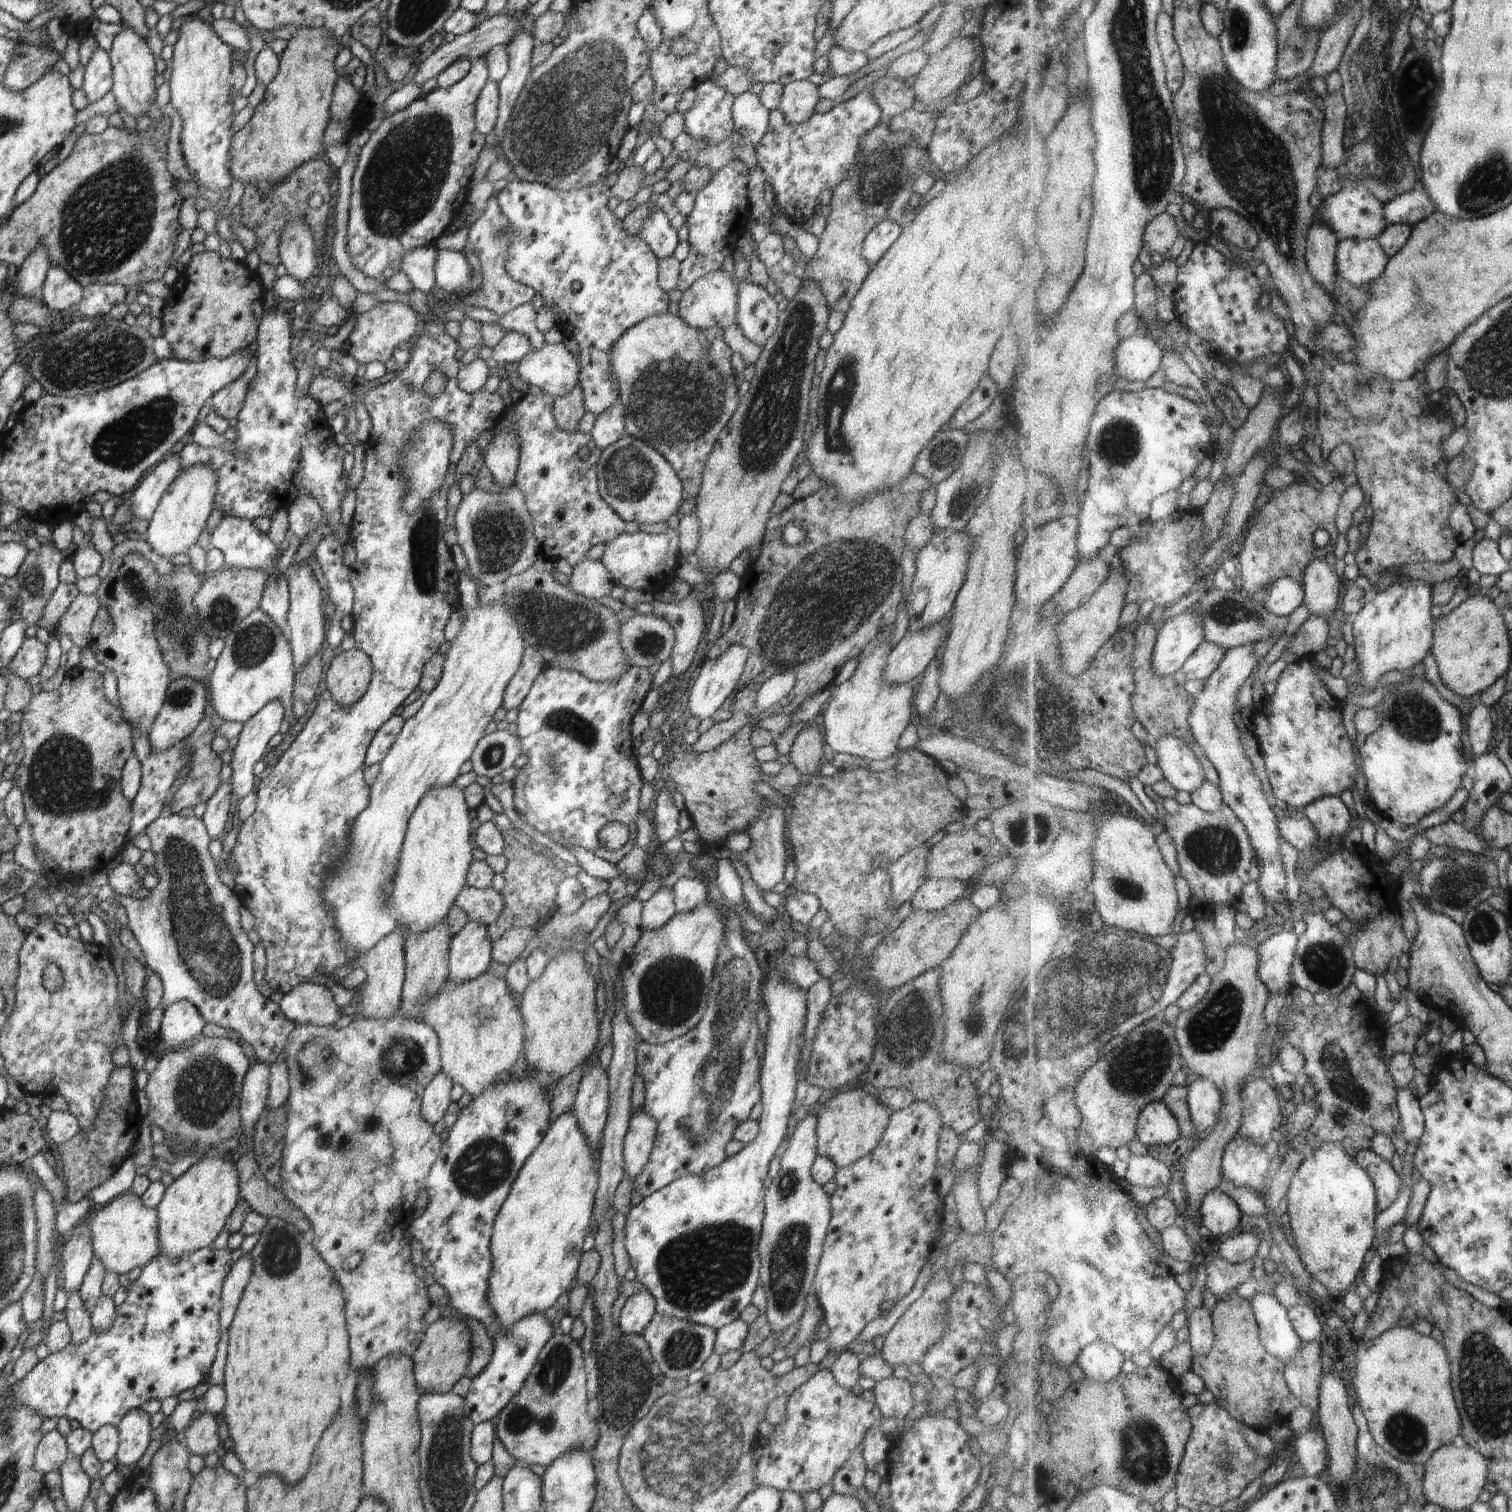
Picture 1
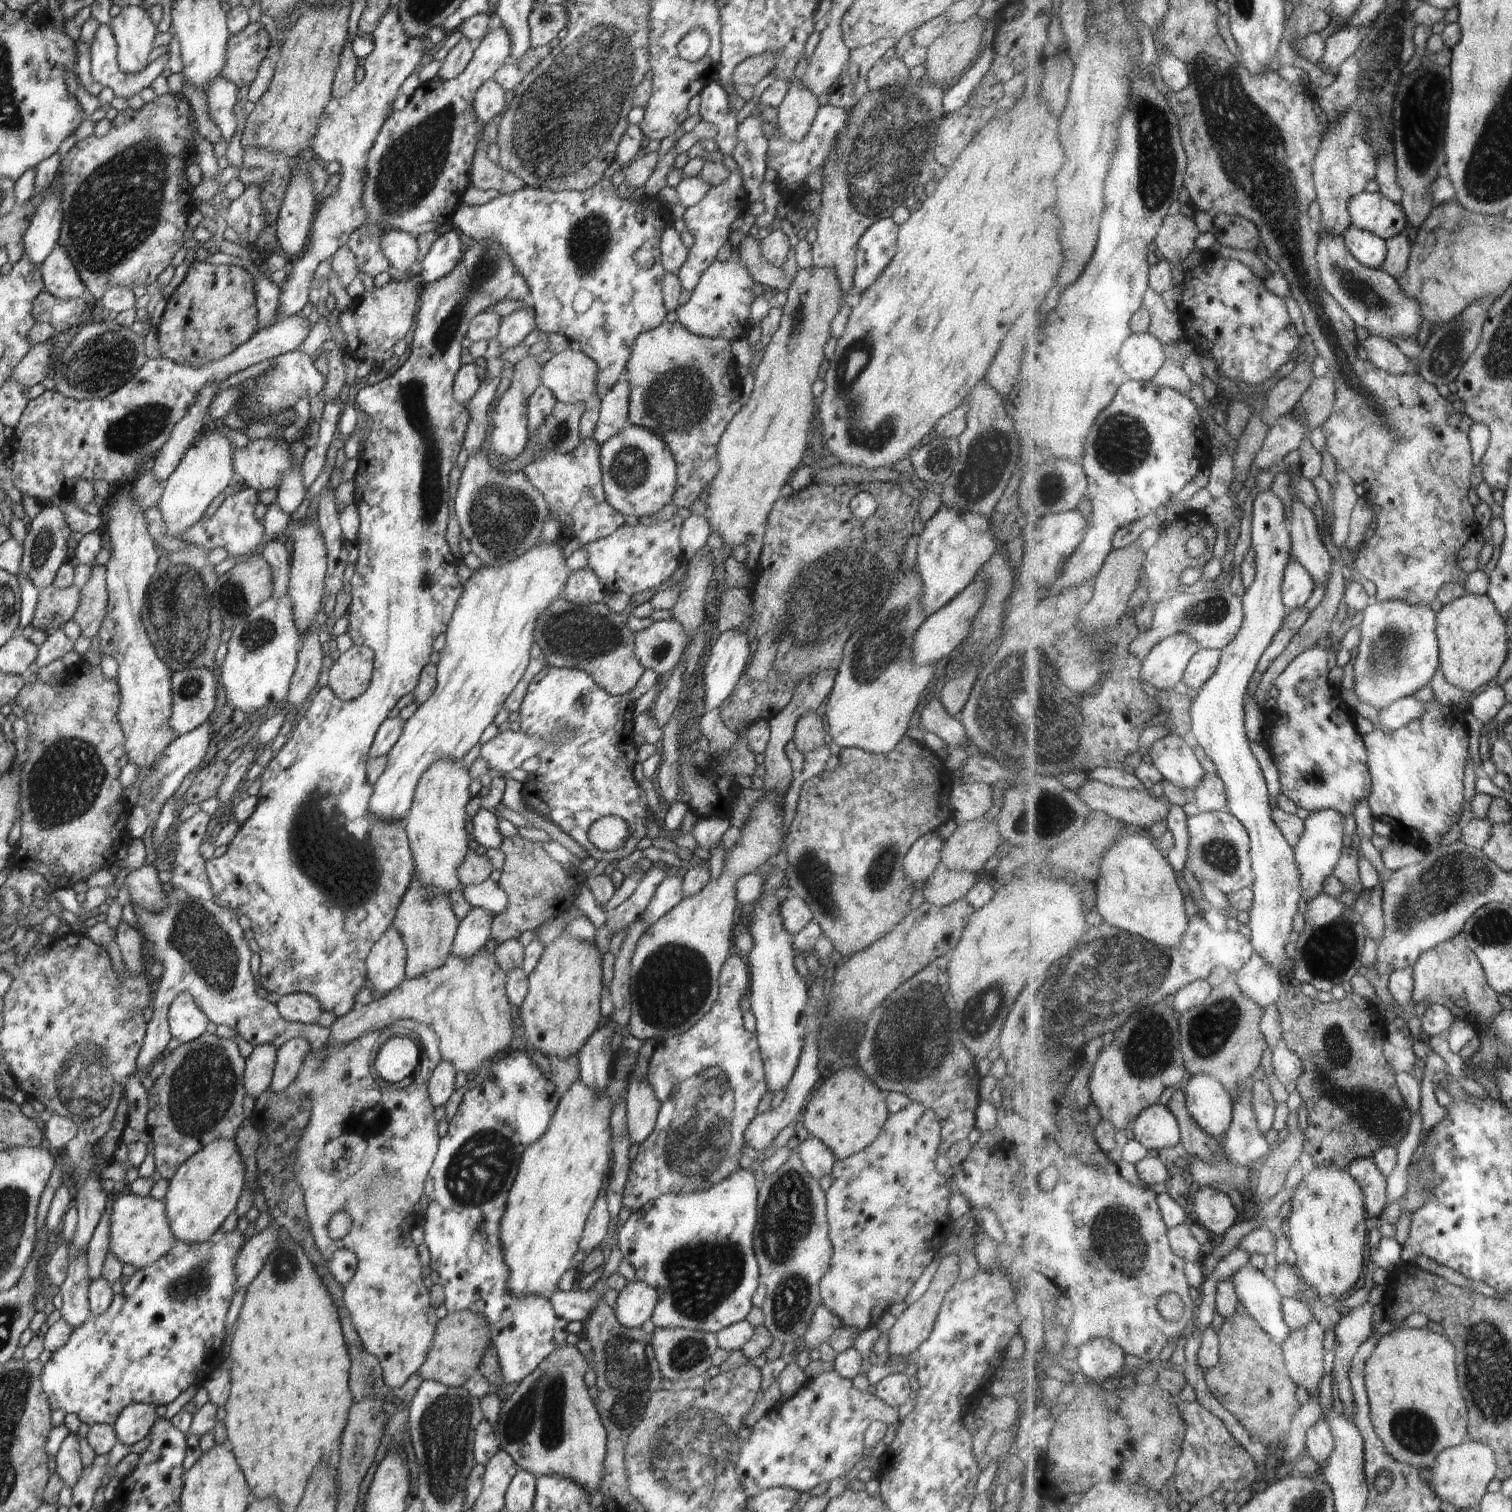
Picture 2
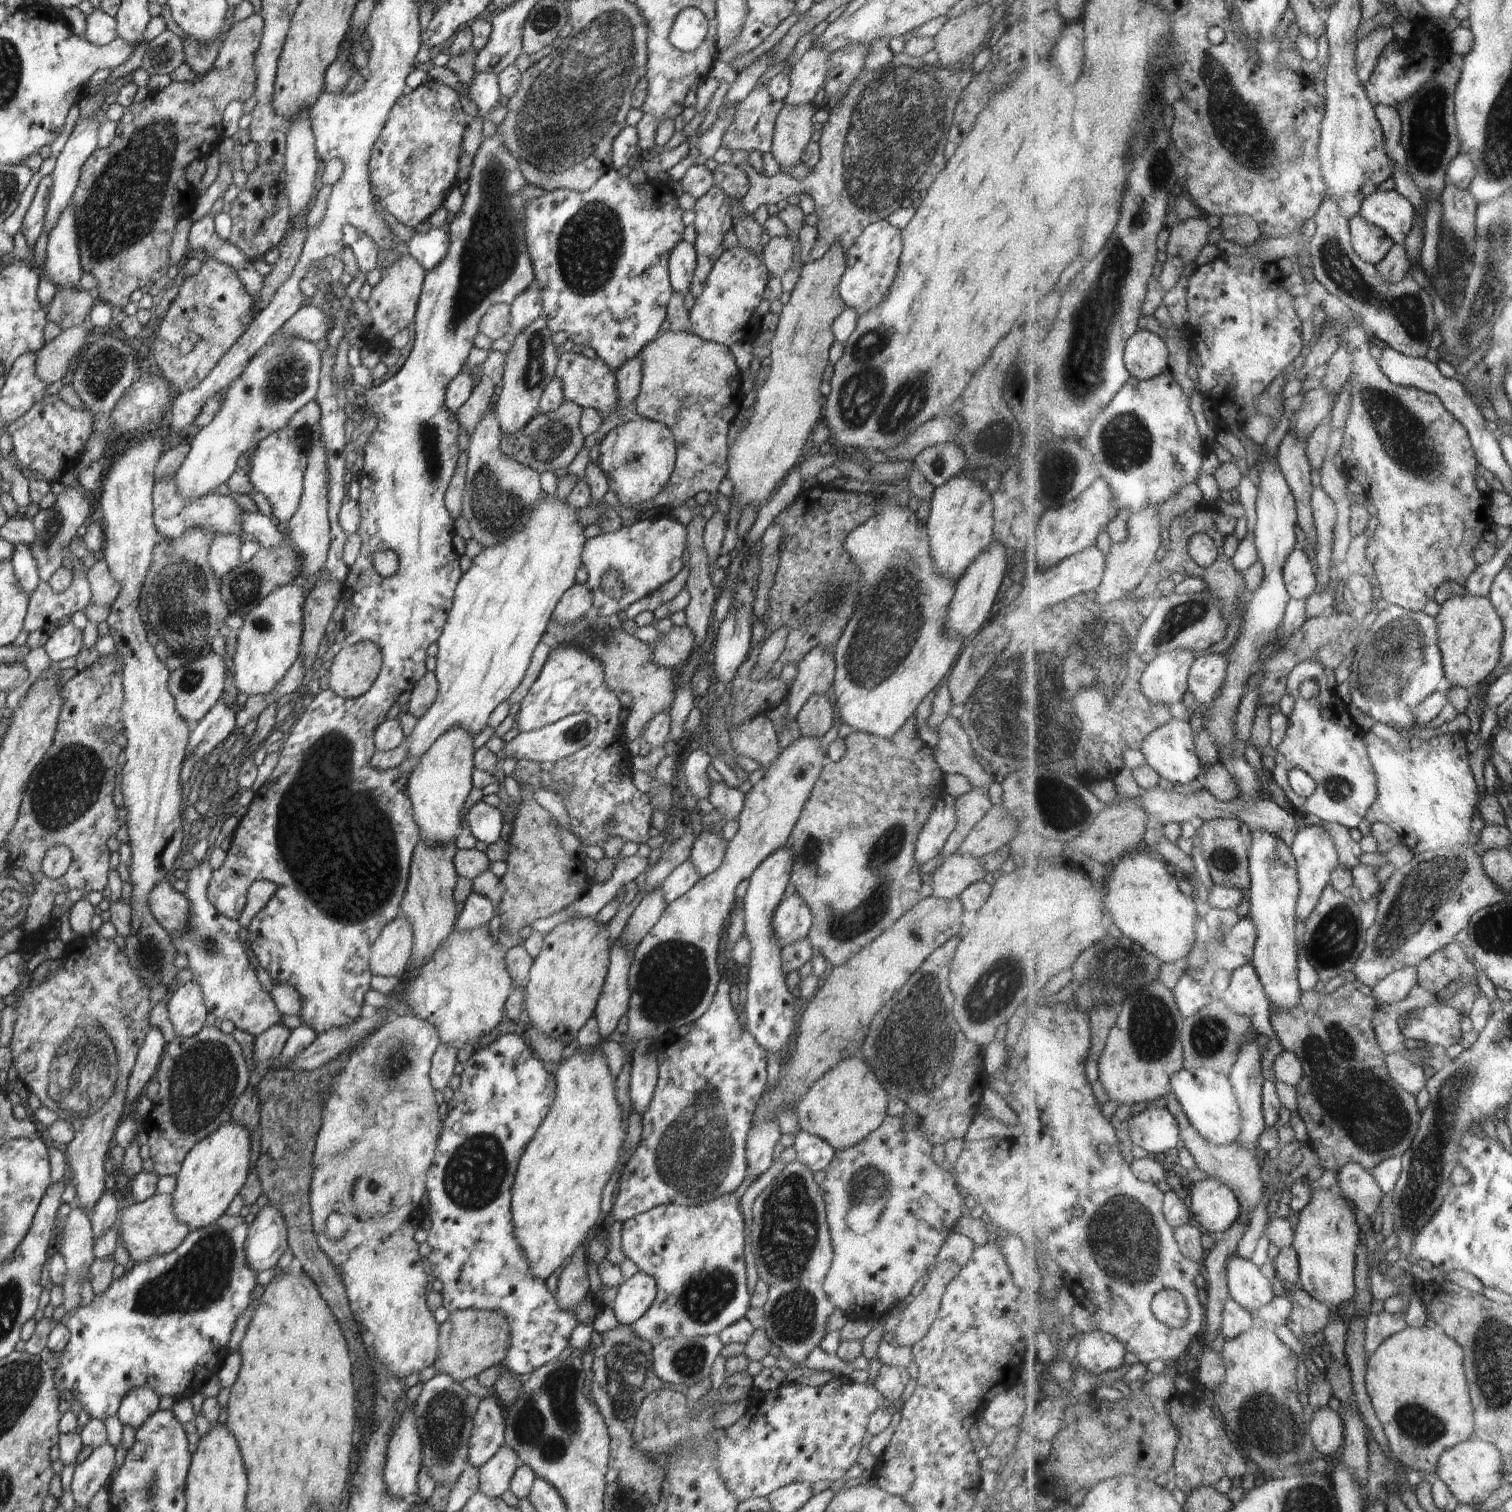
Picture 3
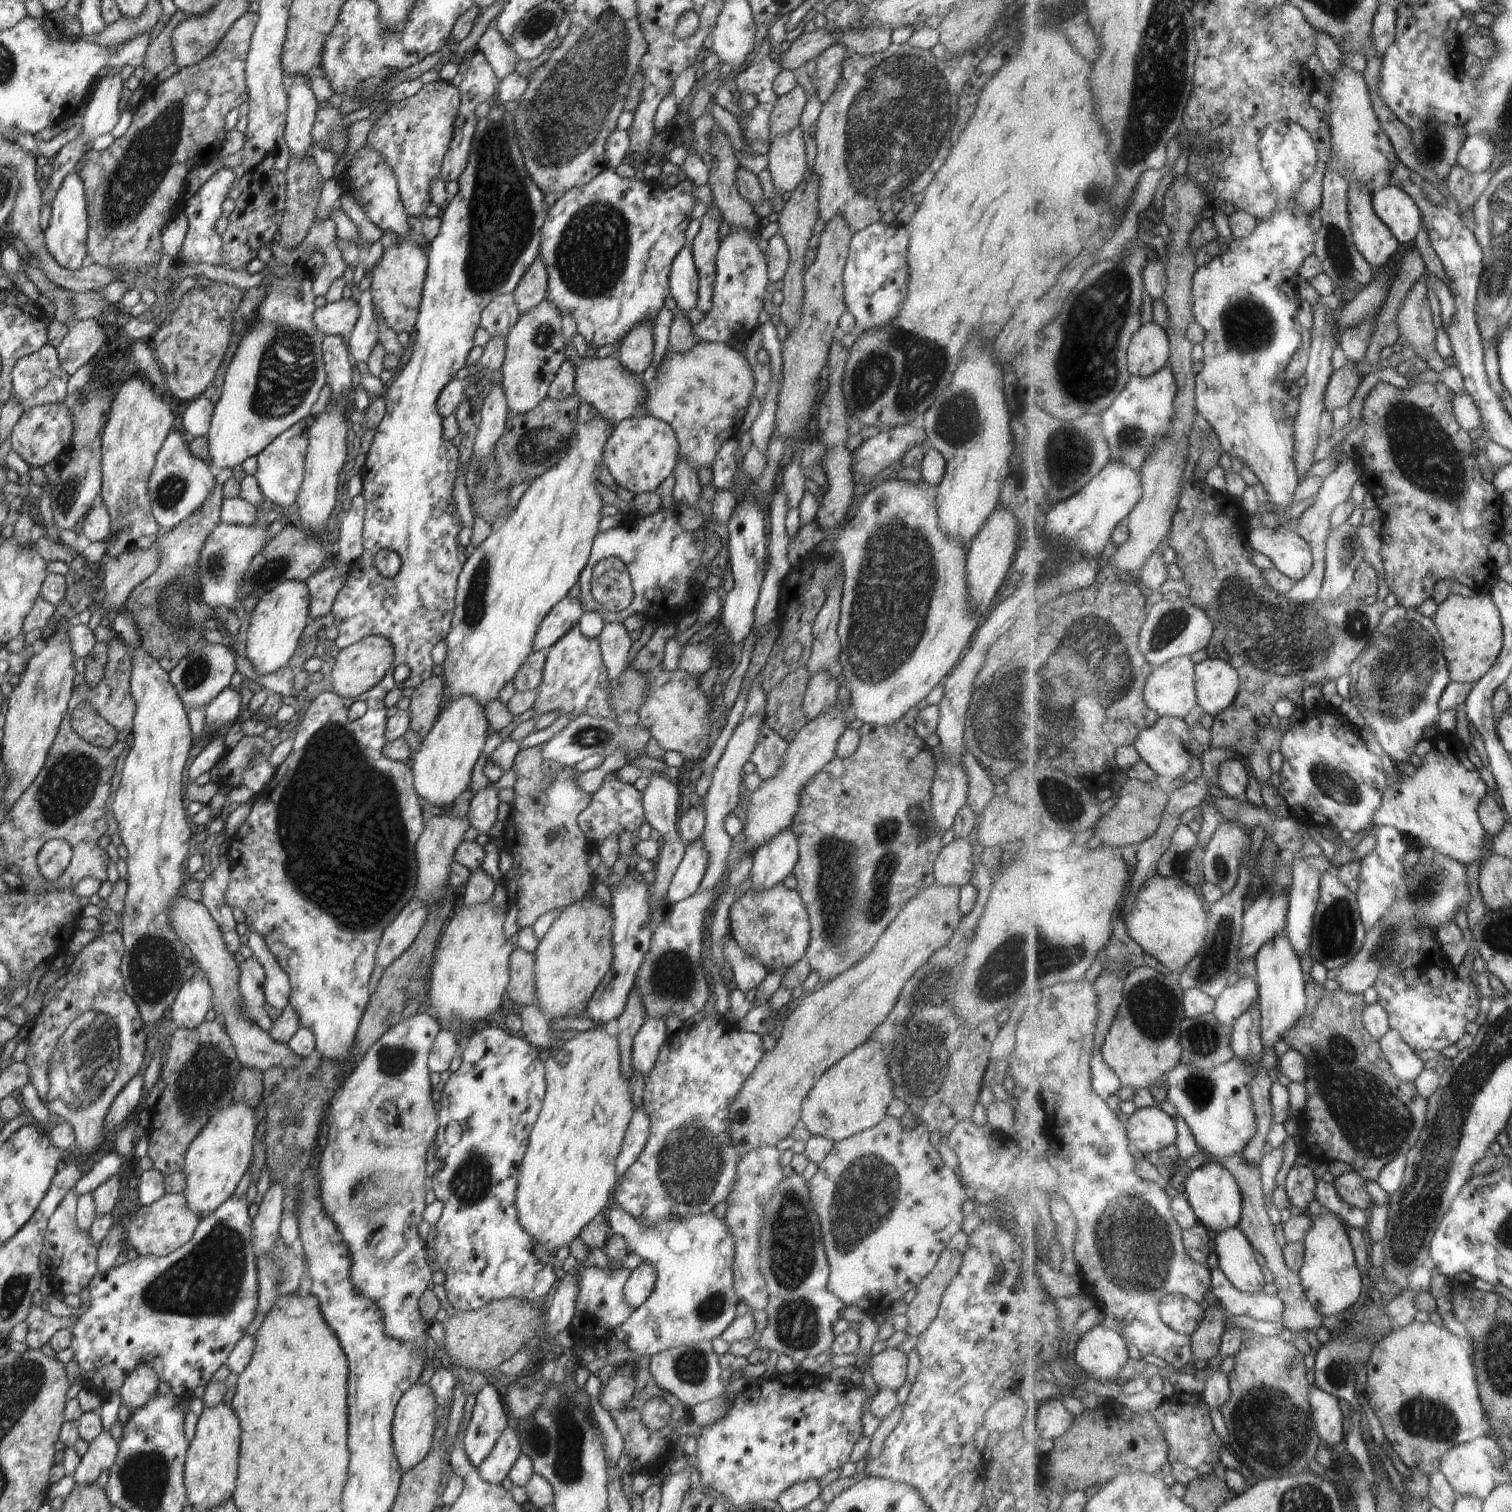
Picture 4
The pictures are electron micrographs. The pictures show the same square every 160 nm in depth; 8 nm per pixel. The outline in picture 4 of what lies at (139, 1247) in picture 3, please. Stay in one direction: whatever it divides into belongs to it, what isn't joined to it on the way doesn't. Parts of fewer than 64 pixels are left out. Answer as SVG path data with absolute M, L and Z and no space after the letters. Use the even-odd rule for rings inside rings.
M166 1193L151 1205L139 1205L128 1211L125 1218L124 1240L129 1247L134 1247L139 1255L165 1257L192 1240L200 1219L201 1214L196 1214L188 1208L182 1193Z

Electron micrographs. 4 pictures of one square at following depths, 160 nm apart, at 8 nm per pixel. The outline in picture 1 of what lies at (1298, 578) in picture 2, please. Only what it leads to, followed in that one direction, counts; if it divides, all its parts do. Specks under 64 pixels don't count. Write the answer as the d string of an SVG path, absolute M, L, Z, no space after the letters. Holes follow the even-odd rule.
M1292 576L1280 578L1270 590L1265 608L1274 611L1280 617L1288 617L1290 614L1294 614L1298 608L1304 607L1305 597L1305 584L1298 582Z

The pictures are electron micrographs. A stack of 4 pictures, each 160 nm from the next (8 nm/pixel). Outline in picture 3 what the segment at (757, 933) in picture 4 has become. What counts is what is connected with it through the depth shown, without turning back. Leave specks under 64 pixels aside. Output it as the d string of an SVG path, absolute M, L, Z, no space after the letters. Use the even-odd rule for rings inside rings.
M794 893L782 897L772 917L772 930L777 938L778 946L783 949L789 944L807 938L813 923L813 914L804 899Z

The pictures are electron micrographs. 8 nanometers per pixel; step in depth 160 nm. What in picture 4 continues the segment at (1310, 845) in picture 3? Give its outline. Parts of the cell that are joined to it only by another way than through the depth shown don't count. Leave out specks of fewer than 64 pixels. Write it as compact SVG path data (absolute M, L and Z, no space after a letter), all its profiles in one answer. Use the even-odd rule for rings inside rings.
M1294 854L1292 856L1294 882L1291 892L1286 936L1292 941L1296 952L1300 956L1304 956L1304 954L1311 956L1315 916L1321 899L1321 878L1326 871L1332 870L1334 864L1330 863L1328 861L1329 858L1326 858L1324 854L1319 857L1310 856L1305 859L1301 858L1300 854Z

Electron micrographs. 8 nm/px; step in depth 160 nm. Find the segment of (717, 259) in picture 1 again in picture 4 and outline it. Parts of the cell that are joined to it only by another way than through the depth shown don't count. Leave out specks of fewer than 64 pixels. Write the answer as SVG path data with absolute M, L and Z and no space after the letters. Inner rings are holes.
M714 202L708 205L708 211L699 221L701 222L701 229L696 234L691 249L699 276L697 308L706 314L710 312L713 305L715 260L721 243L718 239L718 228L723 221Z

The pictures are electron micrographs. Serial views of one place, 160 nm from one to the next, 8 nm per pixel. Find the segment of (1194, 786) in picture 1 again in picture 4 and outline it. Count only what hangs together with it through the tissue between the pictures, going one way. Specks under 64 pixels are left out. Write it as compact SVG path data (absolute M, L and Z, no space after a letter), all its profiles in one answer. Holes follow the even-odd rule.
M1166 715L1156 726L1143 730L1136 745L1142 758L1159 775L1176 780L1192 768L1191 731L1185 719Z

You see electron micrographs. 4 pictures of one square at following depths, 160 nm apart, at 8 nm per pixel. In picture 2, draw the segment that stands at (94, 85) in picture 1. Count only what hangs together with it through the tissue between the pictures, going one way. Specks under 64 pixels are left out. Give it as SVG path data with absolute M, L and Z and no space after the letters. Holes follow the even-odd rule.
M101 24L94 35L91 44L91 74L94 82L102 84L103 88L113 90L115 97L127 100L138 94L164 72L168 56L160 56L144 70L126 74L120 70L117 61L117 42L112 29L107 24Z

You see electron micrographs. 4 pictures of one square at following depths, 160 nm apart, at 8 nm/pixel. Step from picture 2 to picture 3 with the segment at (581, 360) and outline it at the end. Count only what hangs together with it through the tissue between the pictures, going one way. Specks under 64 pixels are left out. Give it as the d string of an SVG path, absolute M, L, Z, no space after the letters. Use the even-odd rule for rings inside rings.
M565 352L559 358L556 378L562 383L566 400L575 402L583 409L595 408L603 416L607 416L619 403L615 371L600 358L590 359L582 353Z

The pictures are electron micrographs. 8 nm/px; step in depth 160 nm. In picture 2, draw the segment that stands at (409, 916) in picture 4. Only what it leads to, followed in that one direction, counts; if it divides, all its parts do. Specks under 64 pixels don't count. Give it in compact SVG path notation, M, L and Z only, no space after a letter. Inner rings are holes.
M391 926L372 945L365 965L367 979L373 984L374 994L389 994L405 979L407 950L402 935Z

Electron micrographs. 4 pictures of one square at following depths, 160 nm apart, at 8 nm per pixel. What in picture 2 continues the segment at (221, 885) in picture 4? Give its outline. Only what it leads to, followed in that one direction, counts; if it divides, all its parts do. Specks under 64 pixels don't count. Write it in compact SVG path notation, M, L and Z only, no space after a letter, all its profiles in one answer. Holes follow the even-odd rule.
M199 811L190 819L182 821L178 830L174 831L178 848L170 881L174 890L168 893L169 905L158 914L152 914L138 906L133 908L137 917L138 930L140 930L144 941L148 940L152 944L152 952L154 952L152 956L156 962L160 960L164 967L163 975L154 983L153 1015L147 1023L144 1042L136 1059L137 1070L153 1066L154 1062L167 1052L166 1046L168 1046L171 1038L167 1012L172 1001L182 993L188 993L195 1000L200 1010L205 1012L208 1021L214 1022L217 1026L225 1024L230 1028L237 1028L240 1036L246 1042L250 1042L253 1047L261 1044L273 1044L275 1047L279 1047L293 1038L305 1038L311 1044L311 1049L317 1051L329 1042L329 1028L318 1026L316 1023L305 1025L304 1023L287 1021L279 1015L276 1004L270 1003L266 998L262 998L256 993L256 977L252 975L250 969L250 961L254 959L255 952L248 947L249 940L244 937L244 930L238 923L237 914L232 909L221 907L214 902L214 894L210 888L205 869L205 860L198 852L199 846L203 843L204 834L208 830L210 817L204 811Z

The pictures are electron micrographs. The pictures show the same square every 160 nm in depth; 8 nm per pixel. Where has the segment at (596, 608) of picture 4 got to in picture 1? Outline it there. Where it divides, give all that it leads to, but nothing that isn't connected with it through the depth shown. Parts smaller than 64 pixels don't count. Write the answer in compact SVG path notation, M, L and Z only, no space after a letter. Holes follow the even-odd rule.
M669 528L659 534L650 534L643 531L626 533L625 531L614 538L612 542L605 543L602 562L610 572L613 582L625 589L651 591L653 595L662 592L668 584L677 578L677 571L681 563L679 556L678 533Z

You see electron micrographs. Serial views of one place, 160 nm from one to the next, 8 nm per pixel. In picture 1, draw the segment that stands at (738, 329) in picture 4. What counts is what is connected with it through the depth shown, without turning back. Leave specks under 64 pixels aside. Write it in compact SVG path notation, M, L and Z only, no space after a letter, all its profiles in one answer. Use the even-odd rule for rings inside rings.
M724 270L708 272L704 278L696 280L688 290L682 294L679 303L680 309L677 316L682 318L688 326L697 330L707 330L710 328L728 328L730 324L736 322L736 308L738 308L738 292L734 277L731 278Z

